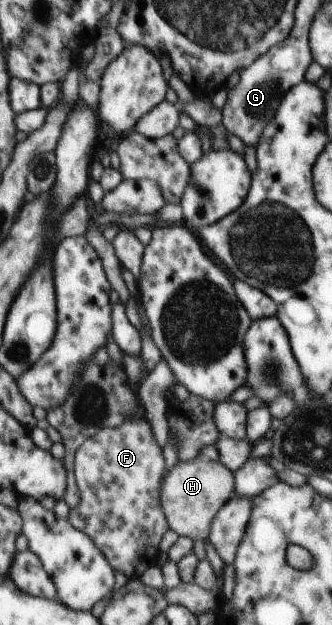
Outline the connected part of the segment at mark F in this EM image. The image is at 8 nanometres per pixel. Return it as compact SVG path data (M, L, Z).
M130 419L114 429L100 429L96 436L88 439L75 454L75 479L80 503L70 508L69 523L87 537L104 553L106 561L128 580L140 578L151 566L163 564L159 544L169 530L161 509L161 483L165 475L163 451L156 441L152 426L145 419Z

